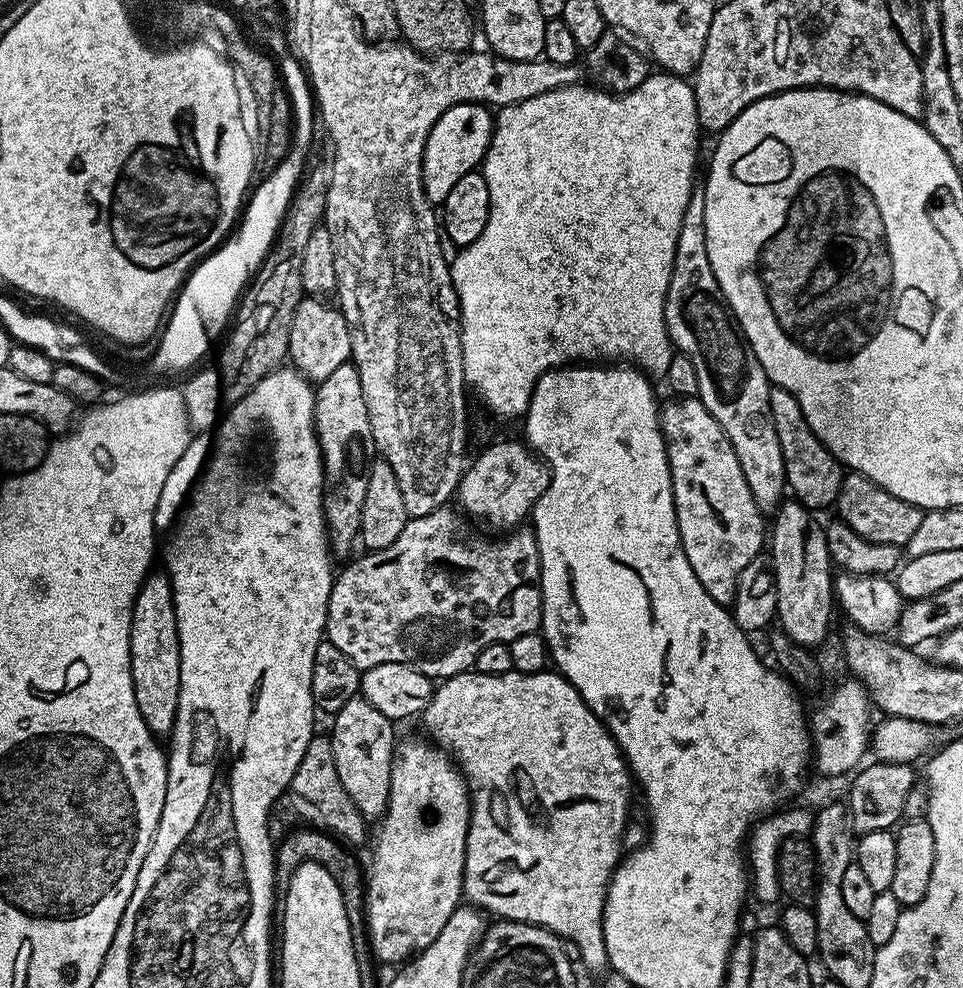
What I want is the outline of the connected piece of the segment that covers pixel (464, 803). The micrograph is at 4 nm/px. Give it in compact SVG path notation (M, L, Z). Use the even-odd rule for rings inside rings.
M401 739L392 757L390 798L384 815L378 821L380 829L374 832L371 841L372 861L368 868L366 864L366 923L377 961L385 960L388 964L399 965L424 952L426 946L430 946L430 942L442 934L442 926L450 922L450 914L461 907L470 817L472 801L468 782L452 757L437 750L431 743Z

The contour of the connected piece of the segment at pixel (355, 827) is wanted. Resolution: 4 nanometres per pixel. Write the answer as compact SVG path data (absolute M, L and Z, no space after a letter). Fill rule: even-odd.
M313 735L310 746L306 746L306 754L302 754L302 762L298 762L298 770L294 770L294 778L290 785L291 795L300 799L300 808L308 816L313 816L321 829L327 830L345 845L360 844L367 841L364 815L350 802L350 794L342 790L342 782L338 782L338 769L334 766L334 750L331 739L327 735Z

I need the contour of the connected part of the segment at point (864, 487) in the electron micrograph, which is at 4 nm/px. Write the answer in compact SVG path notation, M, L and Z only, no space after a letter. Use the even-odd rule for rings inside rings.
M849 471L845 475L834 508L835 511L840 511L837 512L839 519L843 520L846 526L850 526L854 534L862 534L862 538L870 542L901 546L907 546L910 542L910 537L917 532L925 513L925 509L914 506L902 498L894 498L894 494L890 494L862 473L854 471Z

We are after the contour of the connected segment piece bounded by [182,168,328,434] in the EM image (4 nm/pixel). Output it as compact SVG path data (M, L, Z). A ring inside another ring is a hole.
M320 168L314 169L312 173L309 171L303 183L292 193L292 200L280 224L279 235L239 301L230 328L232 333L216 360L216 368L208 368L182 384L182 403L188 411L188 423L192 425L193 433L211 432L224 419L225 410L238 403L261 378L285 363L290 322L294 322L294 310L305 295L302 250L306 250L310 234L321 227L327 193L328 172Z

